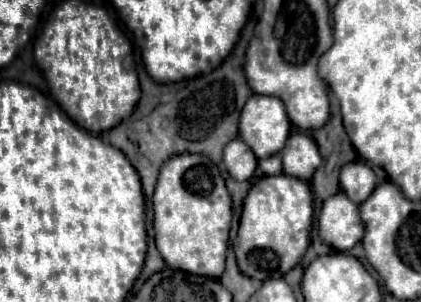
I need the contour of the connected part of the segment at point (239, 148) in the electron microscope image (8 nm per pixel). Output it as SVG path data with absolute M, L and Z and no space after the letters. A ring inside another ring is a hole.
M233 139L231 143L227 143L227 147L223 149L223 163L235 181L251 179L257 167L253 151L241 139Z

